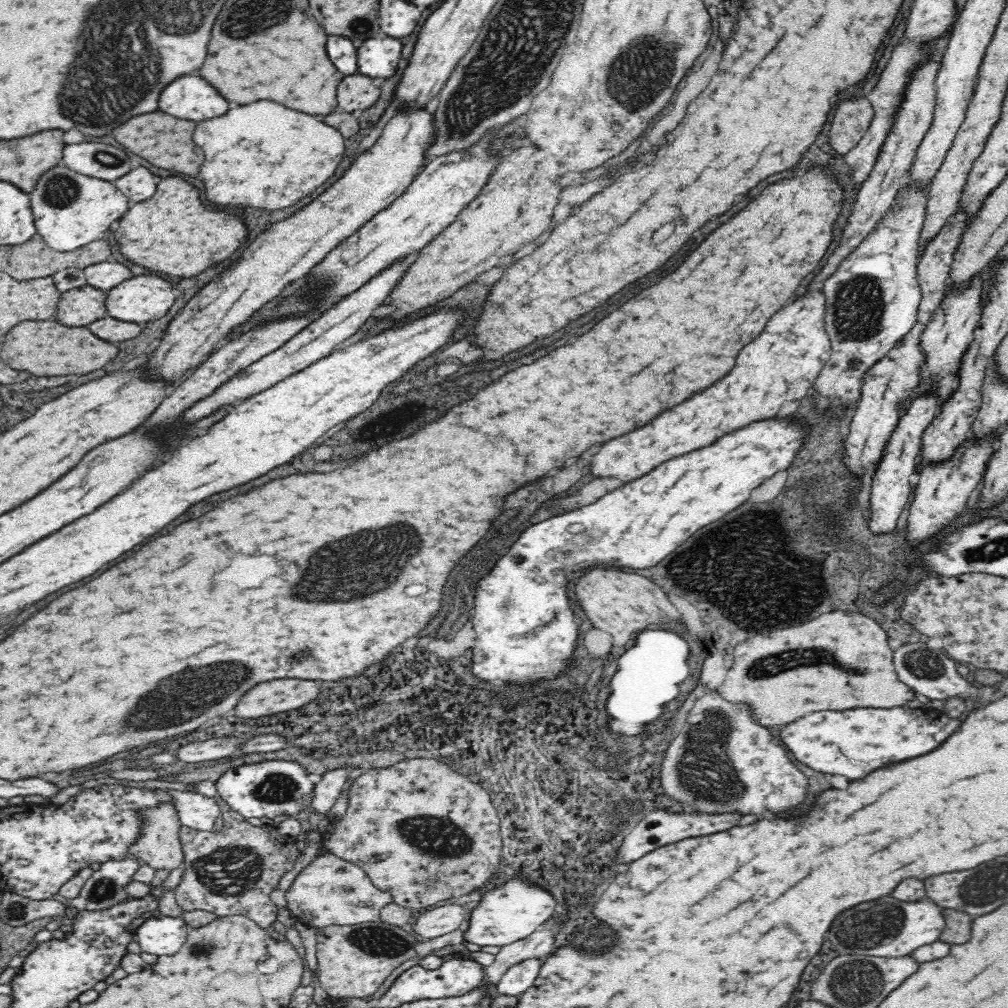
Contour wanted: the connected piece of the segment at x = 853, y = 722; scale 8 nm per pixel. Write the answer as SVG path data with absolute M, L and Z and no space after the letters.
M896 706L896 708L856 708L856 710L844 710L844 712L812 712L788 724L786 728L782 728L780 740L790 752L794 752L794 756L800 762L808 764L814 770L842 774L846 778L862 778L870 770L884 766L888 762L900 762L900 760L914 758L934 750L960 726L956 718L948 718L944 714L936 716L936 710L928 710L924 716L922 710L924 707L916 710L916 708Z

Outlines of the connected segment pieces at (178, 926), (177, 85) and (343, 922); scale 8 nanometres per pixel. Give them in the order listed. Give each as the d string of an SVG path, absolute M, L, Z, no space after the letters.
M181 916L151 917L136 929L137 942L143 952L172 956L182 948L190 929Z
M194 71L175 78L162 90L158 108L164 114L170 114L180 120L192 120L192 122L204 122L218 116L224 116L228 112L228 100L212 86L205 78L194 76Z
M321 851L301 872L286 892L288 911L302 924L312 927L352 926L380 920L380 910L393 903L387 891L374 887L364 871Z

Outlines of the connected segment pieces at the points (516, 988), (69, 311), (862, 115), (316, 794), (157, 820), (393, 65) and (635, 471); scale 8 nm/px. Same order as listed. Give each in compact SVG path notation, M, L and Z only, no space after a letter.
M534 957L522 959L518 964L509 966L496 984L498 994L520 996L527 988L532 986L543 965L542 962L544 962L544 959Z
M80 286L61 295L56 320L70 328L88 326L106 316L106 296L92 286Z
M846 97L837 105L830 129L830 145L843 156L859 141L876 116L868 97Z
M348 766L327 770L322 775L320 782L313 784L312 808L322 814L329 814L330 808L334 806L348 776L354 769L354 767Z
M158 801L154 806L137 810L139 816L139 833L131 842L127 852L132 854L144 864L149 864L156 869L174 870L183 864L184 855L180 842L180 829L183 827L179 819L175 804L172 801Z
M372 38L358 48L358 72L368 78L392 78L396 74L403 46L396 38Z
M823 289L807 290L796 302L788 304L786 308L778 310L772 316L772 320L766 324L758 340L750 342L746 348L740 350L734 368L722 380L714 382L706 390L700 390L698 394L692 394L678 406L660 412L646 426L608 440L594 456L594 460L588 464L591 472L595 476L612 475L620 478L621 481L630 482L635 478L643 477L644 474L649 474L656 469L656 466L660 466L670 458L711 445L718 437L732 430L738 430L750 422L772 418L778 414L784 402L803 399L806 390L814 385L831 355L832 345L824 326L824 316L826 316L826 293Z

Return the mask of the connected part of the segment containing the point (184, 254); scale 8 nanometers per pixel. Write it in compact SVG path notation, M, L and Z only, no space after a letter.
M164 178L158 184L156 194L152 198L148 198L146 202L134 204L128 210L128 214L118 222L118 226L120 228L114 234L114 238L116 238L120 254L126 260L134 262L136 266L164 272L170 276L180 276L180 278L194 278L200 272L204 272L206 268L212 268L212 266L224 262L242 246L242 240L246 236L246 228L242 226L242 222L238 218L232 218L226 212L208 210L200 200L198 190L192 184L182 182L180 178Z

